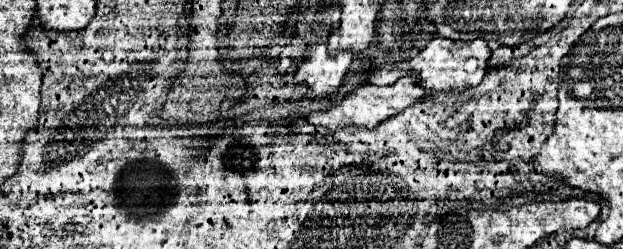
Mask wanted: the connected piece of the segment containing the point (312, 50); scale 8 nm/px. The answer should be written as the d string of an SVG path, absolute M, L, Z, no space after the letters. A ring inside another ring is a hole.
M325 41L313 43L309 47L309 59L305 59L295 73L295 83L299 85L305 81L313 99L331 97L341 87L351 61L353 55L349 55L349 51L329 55Z

